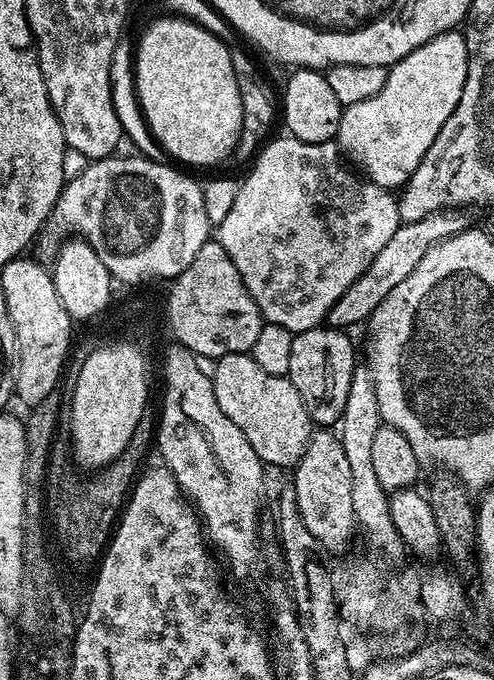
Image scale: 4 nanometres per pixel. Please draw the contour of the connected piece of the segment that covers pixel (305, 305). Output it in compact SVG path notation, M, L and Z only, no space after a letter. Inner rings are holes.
M284 134L281 140L269 139L259 149L254 160L256 165L253 166L252 173L245 180L242 180L238 190L238 198L234 198L234 207L230 210L230 214L226 214L226 218L218 225L218 232L220 232L218 243L226 250L230 262L234 262L234 266L246 286L246 290L252 295L257 306L260 307L261 317L267 323L282 326L293 334L305 332L325 323L328 311L342 298L347 288L371 266L375 255L382 250L386 242L392 239L395 231L402 224L400 205L397 197L389 189L379 188L377 184L371 182L359 184L356 180L344 180L341 182L340 188L332 188L332 180L328 177L327 166L324 164L311 164L308 161L308 152L310 152L309 145L303 144L291 134Z

